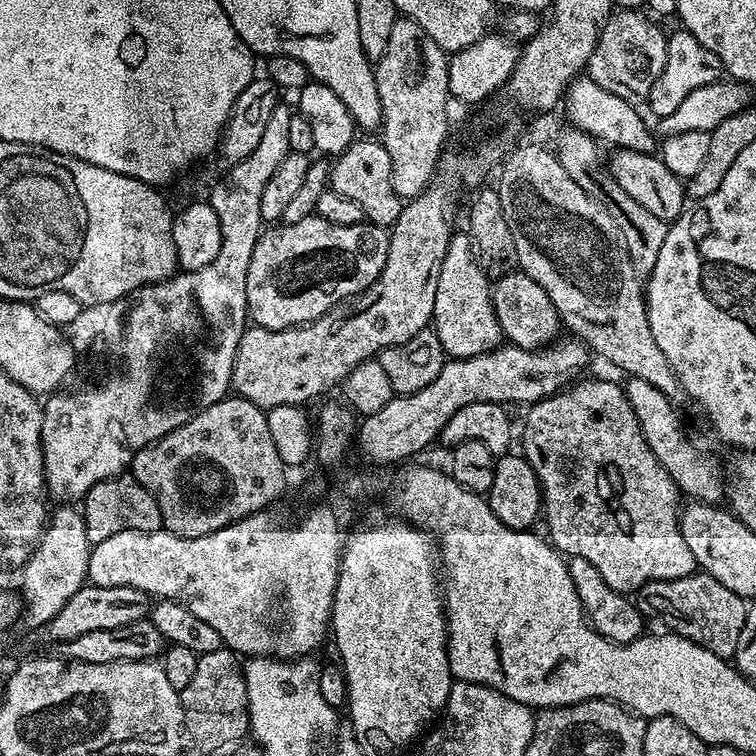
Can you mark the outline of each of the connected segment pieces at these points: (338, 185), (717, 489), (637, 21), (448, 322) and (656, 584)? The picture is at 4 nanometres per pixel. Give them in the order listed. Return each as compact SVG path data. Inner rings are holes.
M353 139L352 145L335 157L331 165L331 191L358 202L358 206L362 206L367 223L391 226L400 213L402 197L394 190L390 154L379 139L360 139Z
M629 379L626 384L628 401L642 426L642 434L646 438L646 446L654 450L654 458L662 462L666 474L674 478L676 487L680 489L685 497L696 502L719 505L720 495L724 488L720 485L720 476L716 473L716 468L700 453L700 448L688 437L688 432L684 429L684 424L680 421L680 416L676 413L673 401L662 390L650 386L650 382Z
M616 10L608 21L600 27L600 37L588 59L586 75L602 90L618 94L618 98L633 102L647 101L650 86L658 82L662 66L666 66L668 36L651 15L643 16L640 10Z
M460 230L452 235L446 250L446 258L442 258L442 274L438 274L438 294L434 294L431 327L435 331L438 342L442 342L445 357L453 360L474 358L478 354L492 352L501 347L504 340L504 332L500 328L496 308L492 305L489 277L480 269L480 264L476 260L476 249L472 245L472 237L467 231Z
M697 570L692 575L677 580L651 580L648 584L643 584L634 596L636 609L649 621L661 620L667 631L684 636L690 642L719 656L735 657L749 605L745 597L734 594L734 590L726 590L718 578Z

